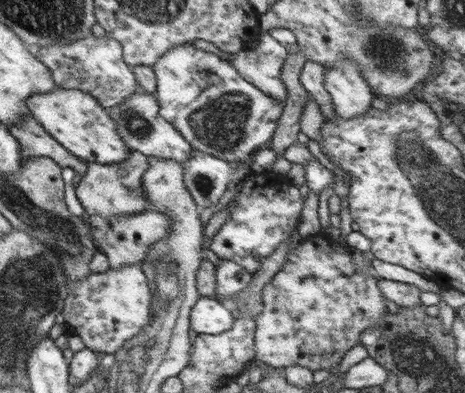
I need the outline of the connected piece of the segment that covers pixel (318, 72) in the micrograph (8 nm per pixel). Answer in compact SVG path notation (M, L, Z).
M307 61L303 70L300 72L300 83L304 88L312 94L314 102L320 105L320 110L325 120L334 118L335 107L330 96L330 93L324 86L325 69L316 62Z

